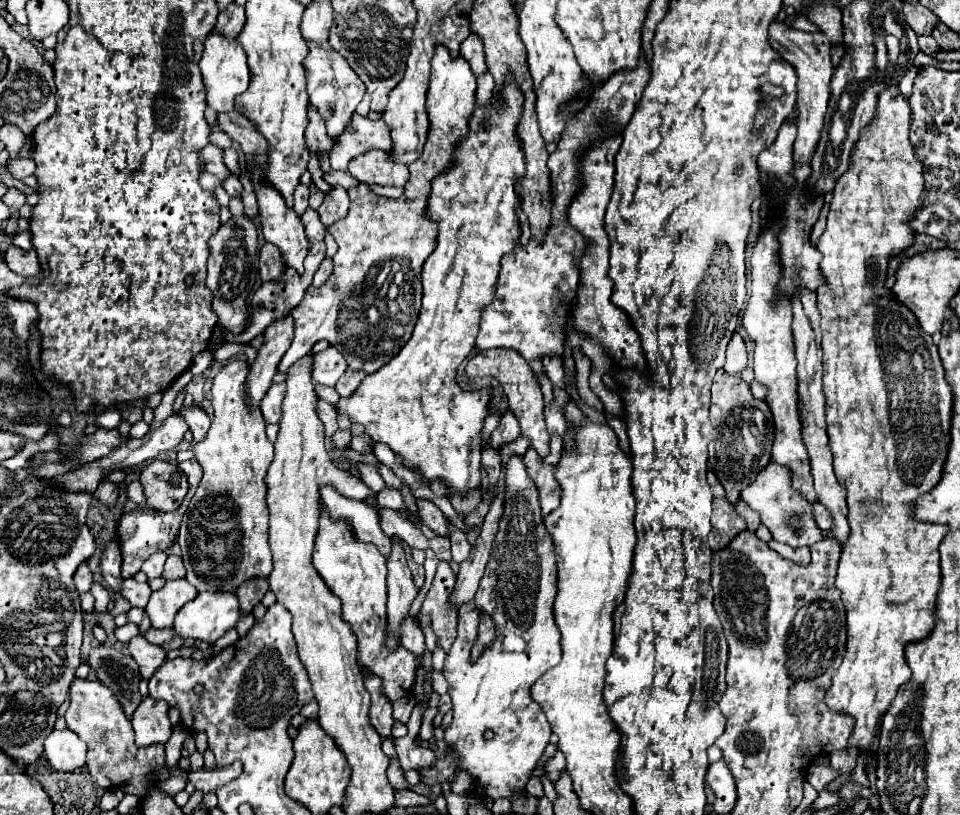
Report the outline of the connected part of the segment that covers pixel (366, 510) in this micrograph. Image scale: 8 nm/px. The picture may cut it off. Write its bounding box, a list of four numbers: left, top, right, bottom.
[319,486,391,556]

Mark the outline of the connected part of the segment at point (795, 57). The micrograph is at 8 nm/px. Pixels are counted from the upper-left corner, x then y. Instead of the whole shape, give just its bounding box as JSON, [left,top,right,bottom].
[769,20,833,162]

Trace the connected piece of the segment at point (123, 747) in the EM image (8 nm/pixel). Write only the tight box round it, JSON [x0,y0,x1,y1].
[65,678,165,788]

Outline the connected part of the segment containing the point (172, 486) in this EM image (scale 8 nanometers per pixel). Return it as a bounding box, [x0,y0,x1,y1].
[141,462,187,512]

